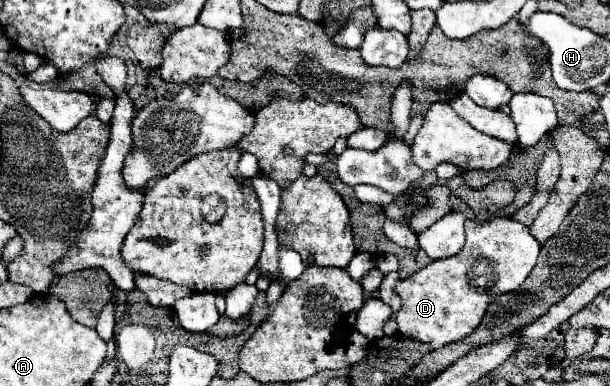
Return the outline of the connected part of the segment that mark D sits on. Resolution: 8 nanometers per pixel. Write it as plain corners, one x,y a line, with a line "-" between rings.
496,217
484,225
466,221
466,245
458,255
434,261
394,285
396,295
402,299
398,331
408,339
430,343
432,349
460,341
480,325
494,295
510,293
524,283
538,253
538,241
526,225
514,219

